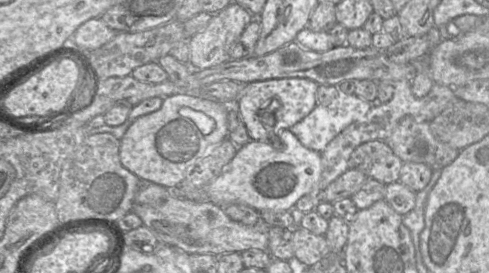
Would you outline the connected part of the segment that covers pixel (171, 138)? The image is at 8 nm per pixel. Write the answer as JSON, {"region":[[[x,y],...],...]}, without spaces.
{"region":[[[175,94],[163,98],[157,111],[135,119],[120,139],[121,164],[143,181],[176,188],[192,171],[196,162],[228,136],[228,105],[204,96]]]}

